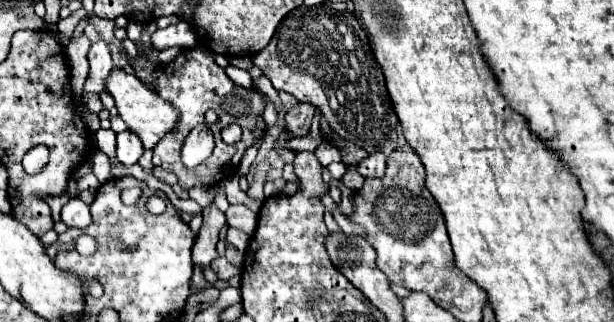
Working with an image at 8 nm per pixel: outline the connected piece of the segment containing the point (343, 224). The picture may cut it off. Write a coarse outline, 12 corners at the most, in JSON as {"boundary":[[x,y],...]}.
{"boundary":[[338,205],[333,217],[347,235],[365,236],[366,230],[351,223],[340,212]]}

